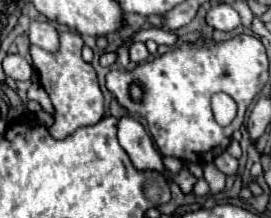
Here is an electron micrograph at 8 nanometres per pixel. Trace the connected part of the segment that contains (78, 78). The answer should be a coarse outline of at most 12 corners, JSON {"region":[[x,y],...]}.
{"region":[[60,33],[60,49],[30,45],[32,65],[56,109],[64,139],[104,117],[96,71],[82,37]]}

